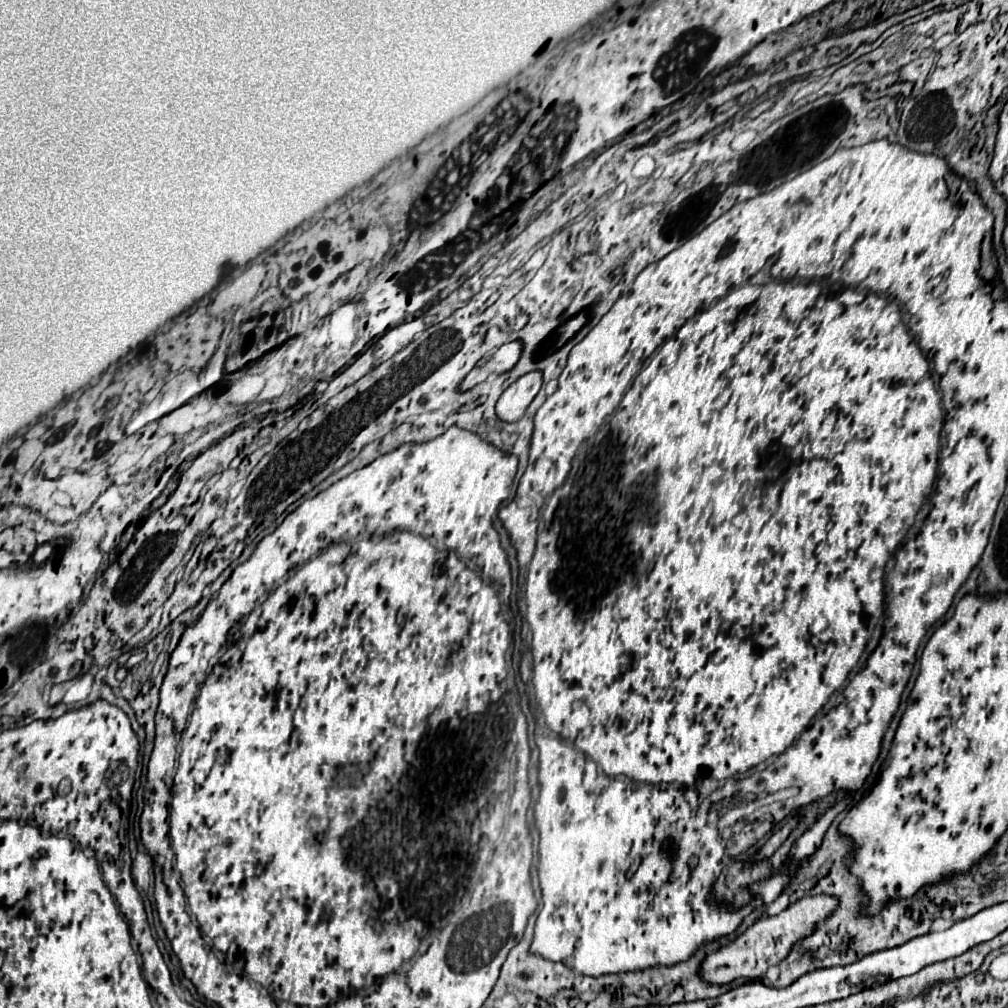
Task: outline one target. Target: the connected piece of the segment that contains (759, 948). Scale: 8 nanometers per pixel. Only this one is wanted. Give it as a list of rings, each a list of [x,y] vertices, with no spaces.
[[[816,895],[816,897],[804,897],[796,903],[792,903],[786,911],[782,911],[780,915],[774,917],[760,917],[752,927],[748,927],[742,935],[738,935],[732,943],[720,947],[718,951],[712,951],[710,955],[706,955],[700,963],[700,977],[702,981],[710,983],[710,985],[728,985],[734,979],[758,979],[766,973],[766,969],[770,965],[780,963],[792,949],[792,945],[810,935],[814,925],[822,919],[826,919],[834,909],[836,909],[838,901],[834,897],[828,895]]]

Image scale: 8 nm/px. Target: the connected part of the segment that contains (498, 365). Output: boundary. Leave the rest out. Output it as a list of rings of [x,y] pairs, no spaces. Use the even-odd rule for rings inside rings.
[[[520,339],[500,345],[494,353],[482,357],[476,363],[476,367],[466,375],[466,379],[464,379],[464,383],[462,383],[460,389],[462,391],[472,389],[476,383],[482,383],[492,373],[506,373],[508,369],[512,369],[516,365],[516,361],[520,359],[522,349],[524,349],[524,345],[522,345]]]

